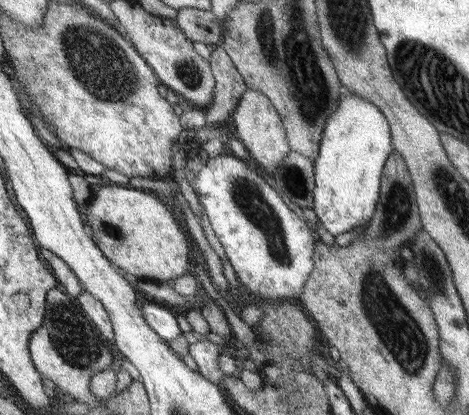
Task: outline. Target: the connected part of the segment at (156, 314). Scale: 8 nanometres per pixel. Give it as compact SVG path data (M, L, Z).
M148 297L142 300L142 316L150 328L166 341L176 340L180 335L183 335L174 314L162 304L158 304Z

